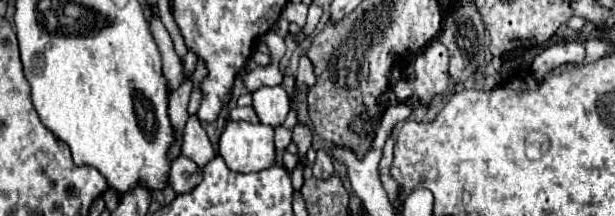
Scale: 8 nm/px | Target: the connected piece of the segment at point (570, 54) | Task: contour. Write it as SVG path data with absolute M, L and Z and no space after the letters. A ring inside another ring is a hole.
M567 41L567 43L557 43L547 47L541 55L537 55L531 63L531 73L537 77L537 81L543 81L543 77L565 63L583 63L585 59L585 47L577 41Z

